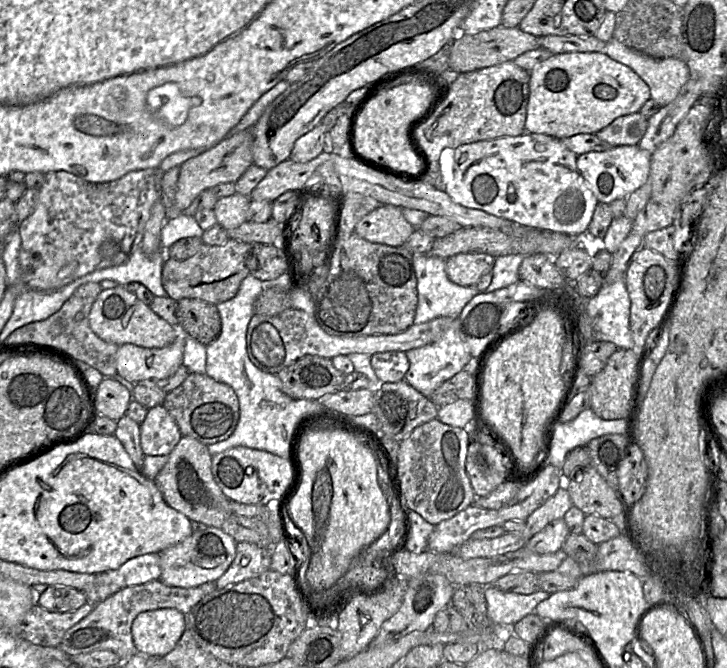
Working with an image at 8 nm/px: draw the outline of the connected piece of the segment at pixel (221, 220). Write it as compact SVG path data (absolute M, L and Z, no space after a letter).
M238 193L218 199L213 208L217 224L229 230L248 222L250 202L248 195Z

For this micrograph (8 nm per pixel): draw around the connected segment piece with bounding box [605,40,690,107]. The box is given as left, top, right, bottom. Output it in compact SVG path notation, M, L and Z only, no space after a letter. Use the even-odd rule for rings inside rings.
M616 40L607 43L605 54L632 69L649 86L651 98L662 107L675 100L690 79L689 67L682 59L652 58Z

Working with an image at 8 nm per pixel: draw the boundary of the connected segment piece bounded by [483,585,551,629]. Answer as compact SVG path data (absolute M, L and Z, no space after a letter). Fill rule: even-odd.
M493 585L483 587L489 619L509 629L528 614L534 613L536 606L551 595L540 589L523 595L503 592Z

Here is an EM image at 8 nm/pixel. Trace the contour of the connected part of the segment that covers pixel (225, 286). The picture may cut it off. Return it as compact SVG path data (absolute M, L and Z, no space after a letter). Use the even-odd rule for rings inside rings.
M229 239L220 246L202 244L193 256L185 260L166 257L162 269L162 286L168 297L175 301L193 298L214 305L226 302L236 296L242 281L250 275L246 259L252 246L252 244Z

